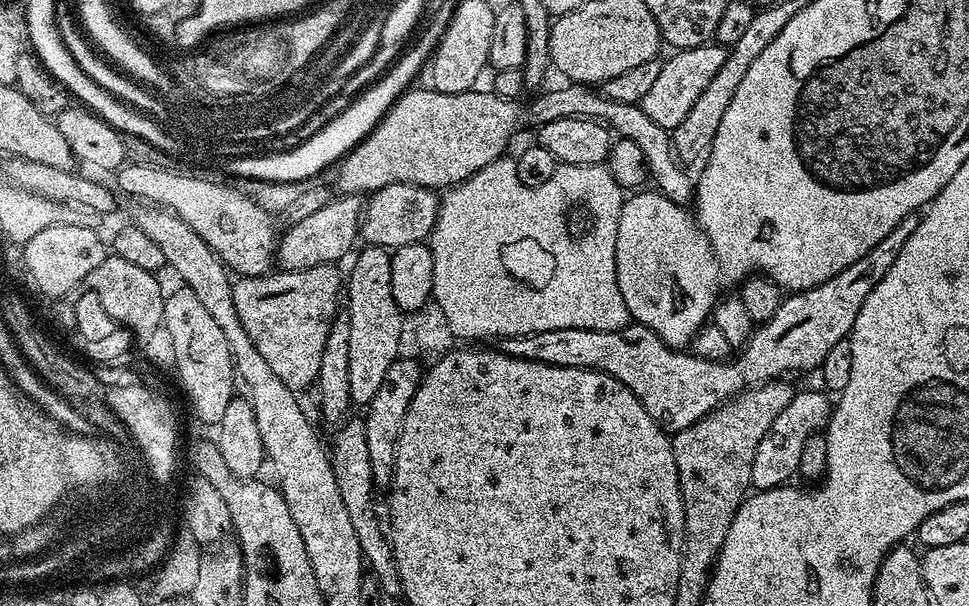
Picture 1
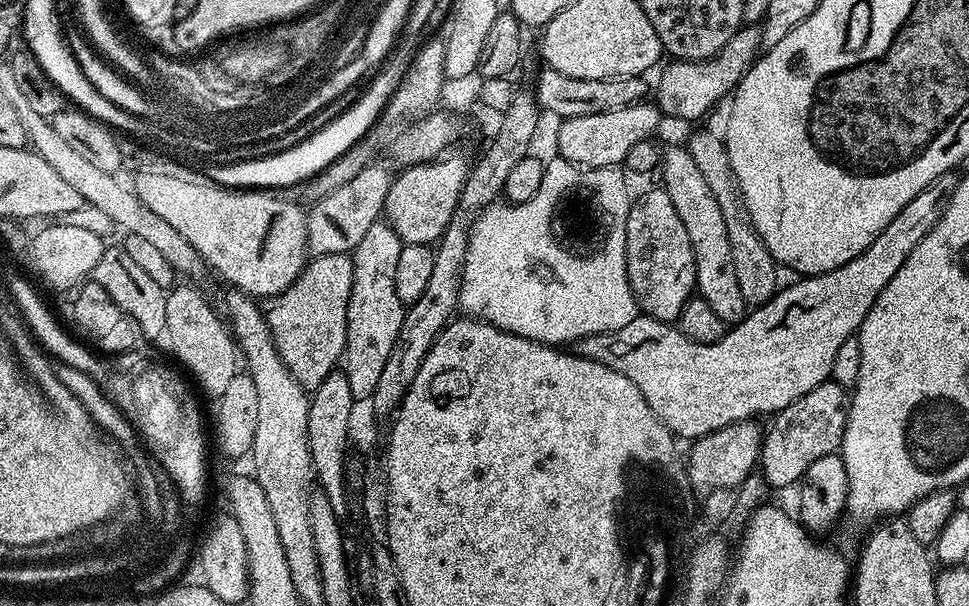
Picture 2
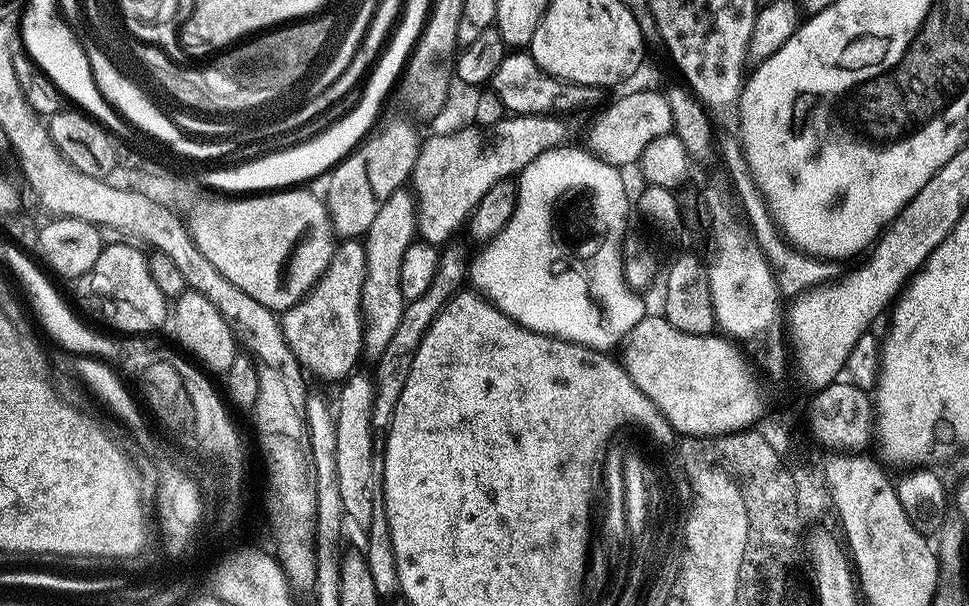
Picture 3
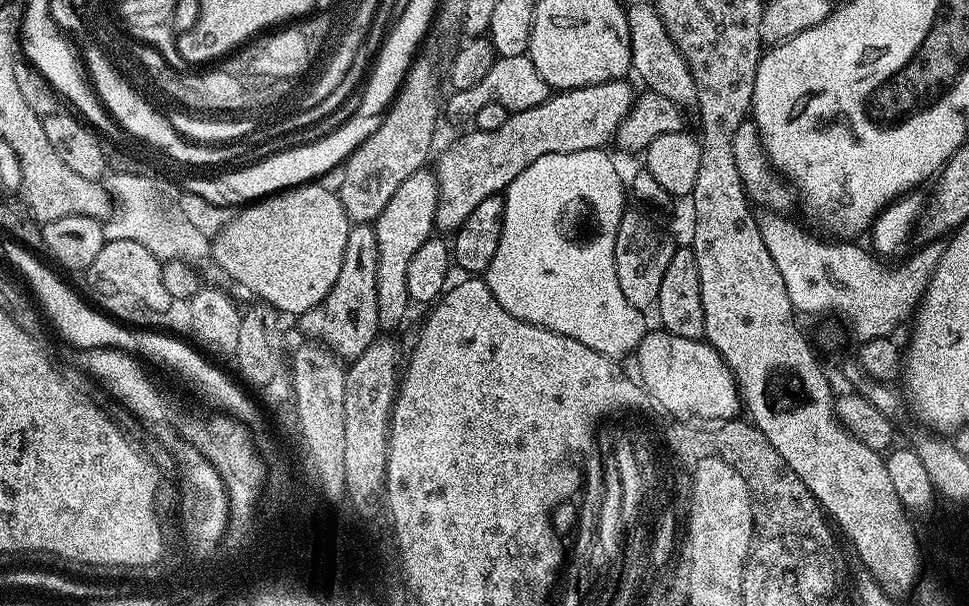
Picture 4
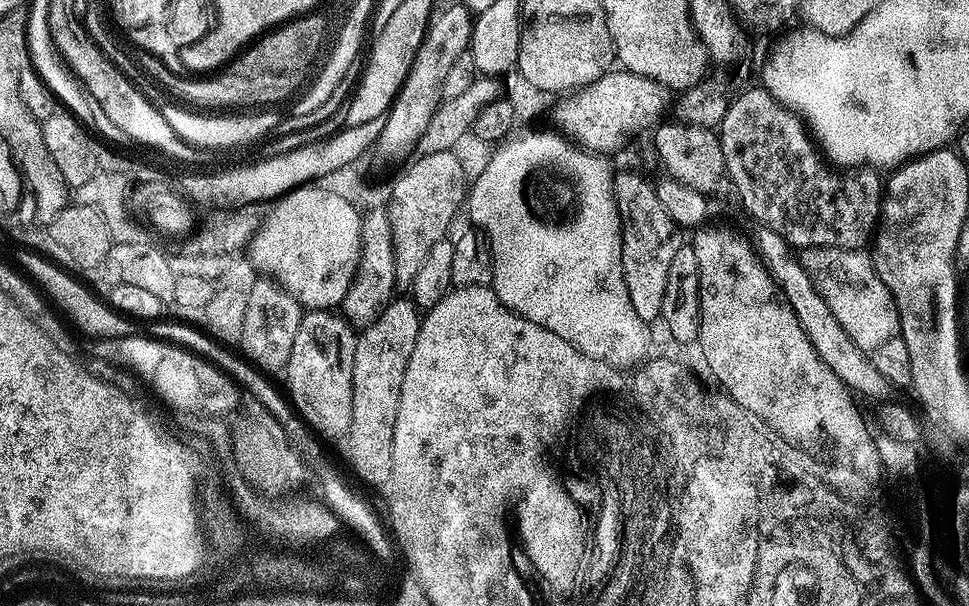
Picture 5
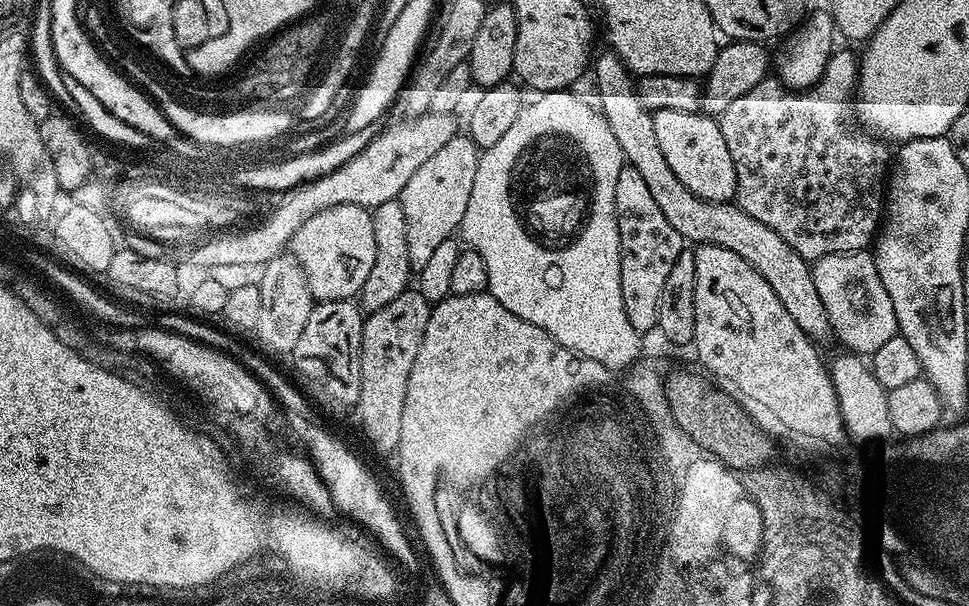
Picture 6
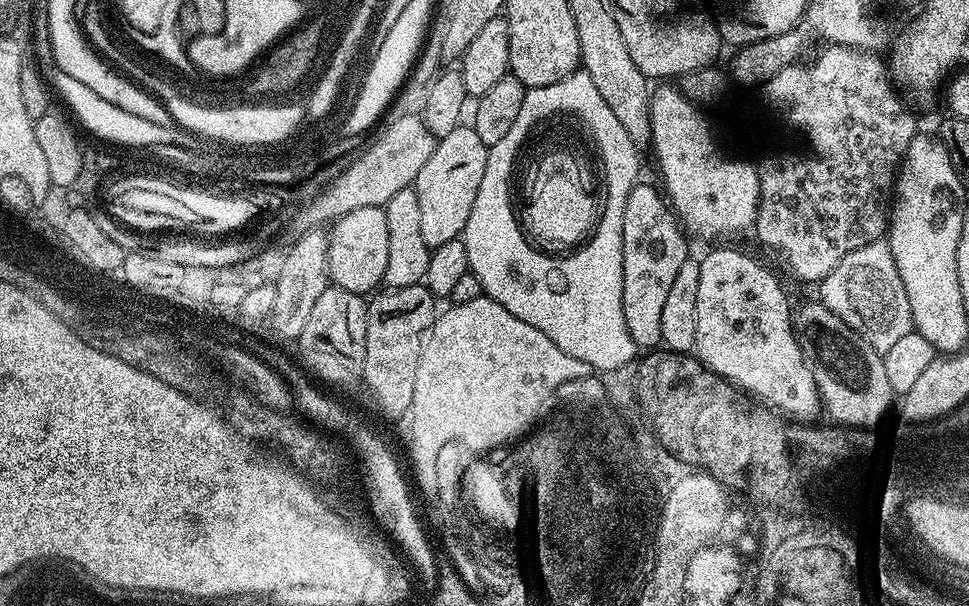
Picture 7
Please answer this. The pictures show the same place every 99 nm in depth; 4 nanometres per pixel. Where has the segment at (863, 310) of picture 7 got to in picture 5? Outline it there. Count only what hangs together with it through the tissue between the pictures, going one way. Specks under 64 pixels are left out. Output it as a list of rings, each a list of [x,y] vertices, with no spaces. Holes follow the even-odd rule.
[[[806,248],[799,253],[798,259],[810,278],[810,282],[813,283],[814,290],[826,302],[826,306],[830,308],[830,314],[838,320],[838,326],[842,326],[842,330],[850,334],[850,342],[854,342],[854,346],[871,354],[875,348],[882,346],[882,342],[886,342],[886,338],[897,336],[900,328],[895,298],[875,273],[867,251],[855,248]]]

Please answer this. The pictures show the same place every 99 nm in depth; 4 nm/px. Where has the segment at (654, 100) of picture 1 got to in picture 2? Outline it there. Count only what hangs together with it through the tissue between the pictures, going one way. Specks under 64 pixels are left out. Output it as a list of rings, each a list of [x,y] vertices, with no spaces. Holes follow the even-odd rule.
[[[742,26],[722,46],[716,56],[708,60],[676,60],[660,76],[656,84],[655,103],[665,117],[673,116],[676,120],[696,120],[704,116],[724,95],[735,89],[744,78],[745,72],[752,67],[761,51],[760,30],[756,26]]]

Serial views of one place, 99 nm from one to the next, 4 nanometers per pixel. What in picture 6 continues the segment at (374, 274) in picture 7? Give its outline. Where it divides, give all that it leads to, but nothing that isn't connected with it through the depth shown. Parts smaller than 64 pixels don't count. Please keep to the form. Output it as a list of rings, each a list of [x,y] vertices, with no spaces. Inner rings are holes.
[[[357,204],[330,206],[310,219],[291,238],[291,255],[304,268],[313,301],[352,300],[359,297],[374,267],[376,243],[371,211]]]

